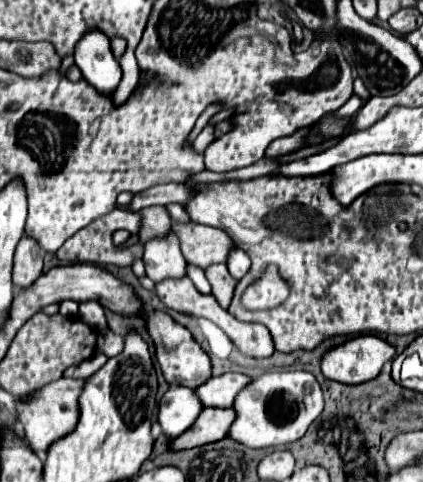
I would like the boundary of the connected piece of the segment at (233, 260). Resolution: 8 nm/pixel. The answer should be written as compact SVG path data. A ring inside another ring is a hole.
M236 249L236 251L230 253L226 265L228 265L230 273L232 273L236 279L242 279L242 277L250 271L250 257L248 257L244 251Z

